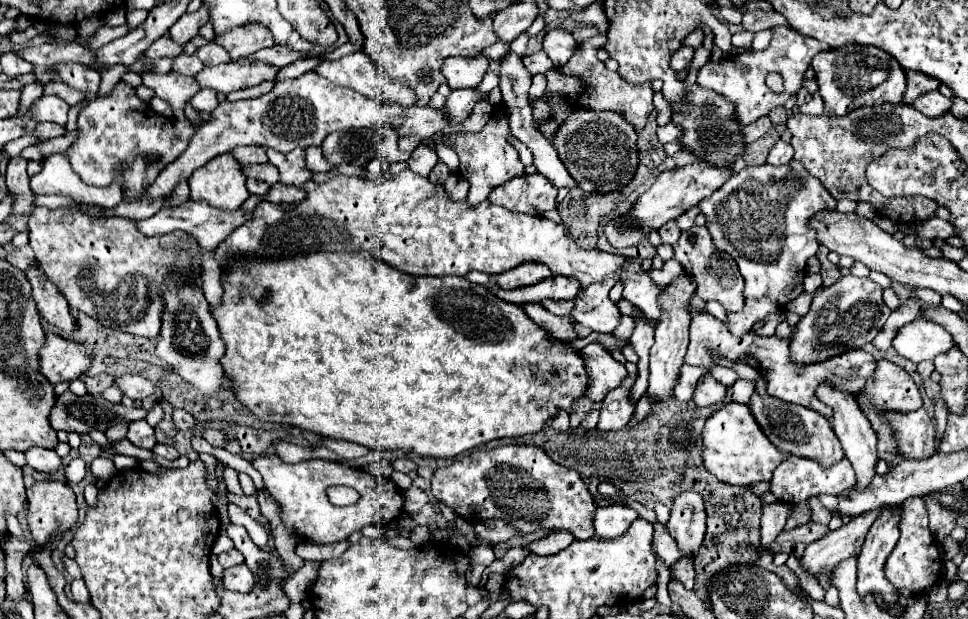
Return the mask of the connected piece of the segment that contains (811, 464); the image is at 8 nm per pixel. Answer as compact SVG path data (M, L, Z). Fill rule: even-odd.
M790 456L780 464L780 468L776 468L776 472L770 480L770 490L784 504L790 504L790 502L800 504L808 496L814 496L814 494L832 494L832 496L836 496L842 490L852 488L854 484L856 484L856 474L854 474L854 468L852 468L848 458L842 458L838 464L834 464L830 468L822 468L814 460Z

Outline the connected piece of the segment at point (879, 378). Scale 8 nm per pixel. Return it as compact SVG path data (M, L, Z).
M882 358L882 360L876 360L876 370L866 380L866 386L858 394L856 402L860 404L862 412L870 420L874 432L878 434L878 458L882 458L886 462L892 462L898 456L898 440L894 438L890 422L884 418L884 414L888 414L888 412L906 414L906 412L914 412L916 408L920 408L922 406L922 396L920 396L920 390L916 386L916 382L912 380L912 376L902 366Z

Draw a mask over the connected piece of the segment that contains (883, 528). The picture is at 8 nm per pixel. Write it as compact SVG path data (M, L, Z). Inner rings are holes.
M884 510L882 516L872 524L862 552L858 554L858 594L864 598L866 594L882 596L884 602L898 602L898 590L888 584L884 576L884 564L890 552L898 542L898 522L900 510L888 512Z

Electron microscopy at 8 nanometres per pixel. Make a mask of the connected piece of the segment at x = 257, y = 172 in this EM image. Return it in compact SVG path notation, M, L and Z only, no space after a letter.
M246 164L246 166L242 166L242 172L244 172L244 176L264 180L270 186L278 182L278 170L272 164Z

